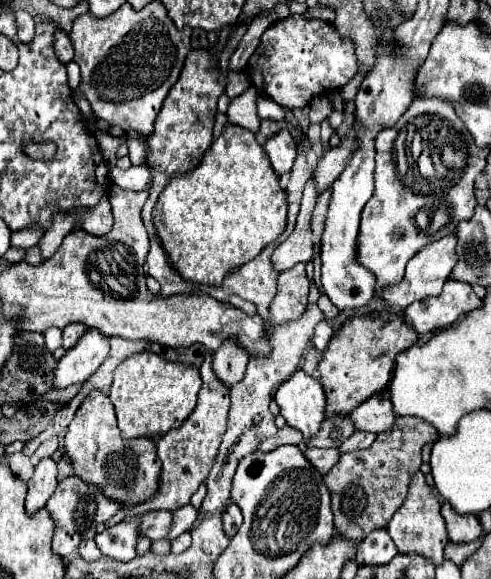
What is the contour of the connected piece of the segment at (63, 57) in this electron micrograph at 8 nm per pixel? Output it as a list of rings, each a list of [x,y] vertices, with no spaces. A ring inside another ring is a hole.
[[[58,29],[58,31],[54,31],[54,33],[56,33],[56,35],[54,35],[54,53],[56,53],[56,57],[58,57],[62,63],[72,61],[74,49],[72,49],[72,43],[70,43],[68,35],[66,35],[62,29]]]

